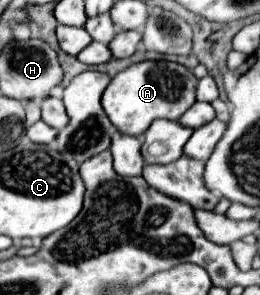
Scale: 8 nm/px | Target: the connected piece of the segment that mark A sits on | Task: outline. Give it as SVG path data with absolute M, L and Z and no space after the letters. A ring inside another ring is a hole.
M143 60L119 72L109 82L109 86L103 92L101 104L107 118L113 122L113 126L119 132L129 136L139 136L157 118L179 120L179 116L195 102L195 86L197 86L197 78L185 66L167 60L159 60L159 62Z

